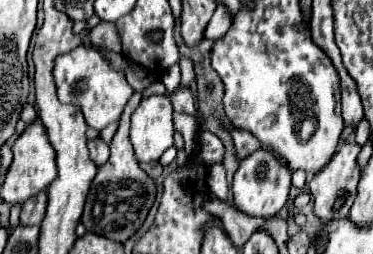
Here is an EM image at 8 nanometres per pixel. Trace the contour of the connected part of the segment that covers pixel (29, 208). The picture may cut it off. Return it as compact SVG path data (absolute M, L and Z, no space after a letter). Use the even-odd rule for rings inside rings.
M39 192L31 200L27 200L23 204L23 210L21 210L21 224L25 224L25 226L41 224L43 216L45 216L45 206L47 206L47 194L45 192Z

